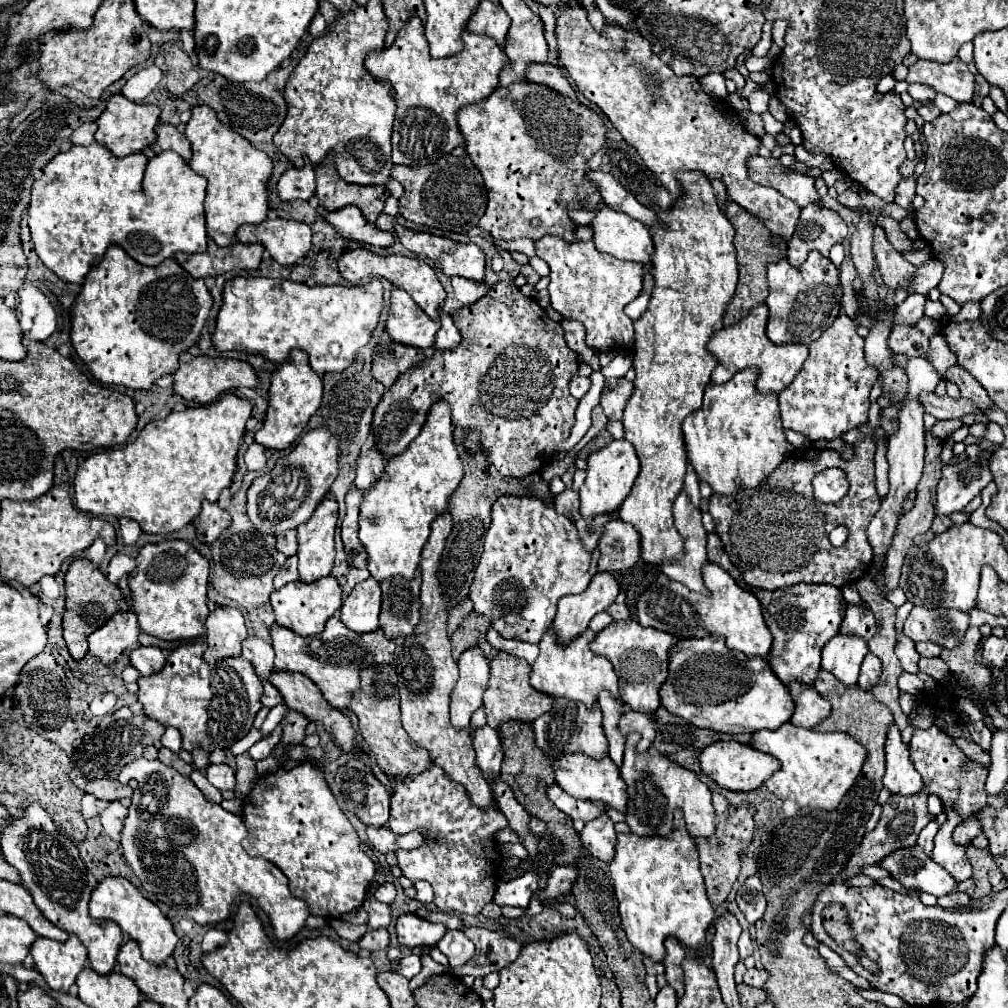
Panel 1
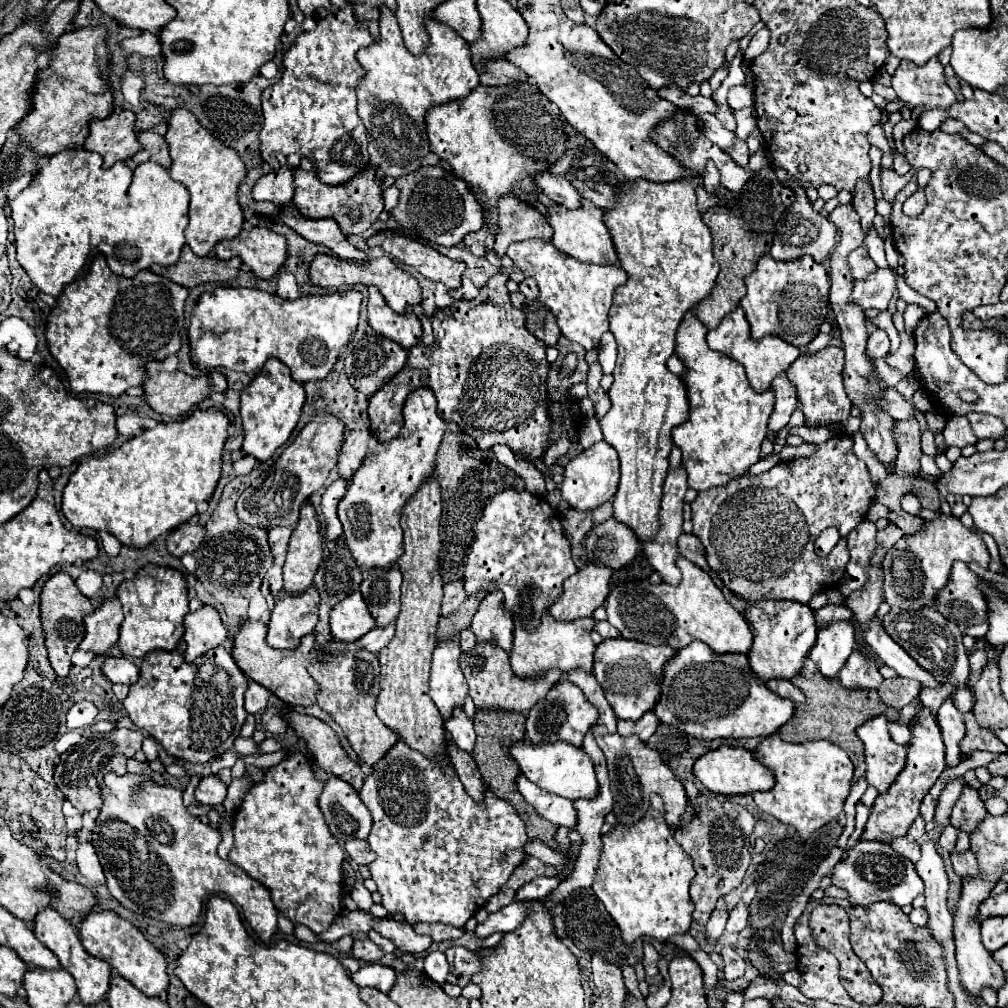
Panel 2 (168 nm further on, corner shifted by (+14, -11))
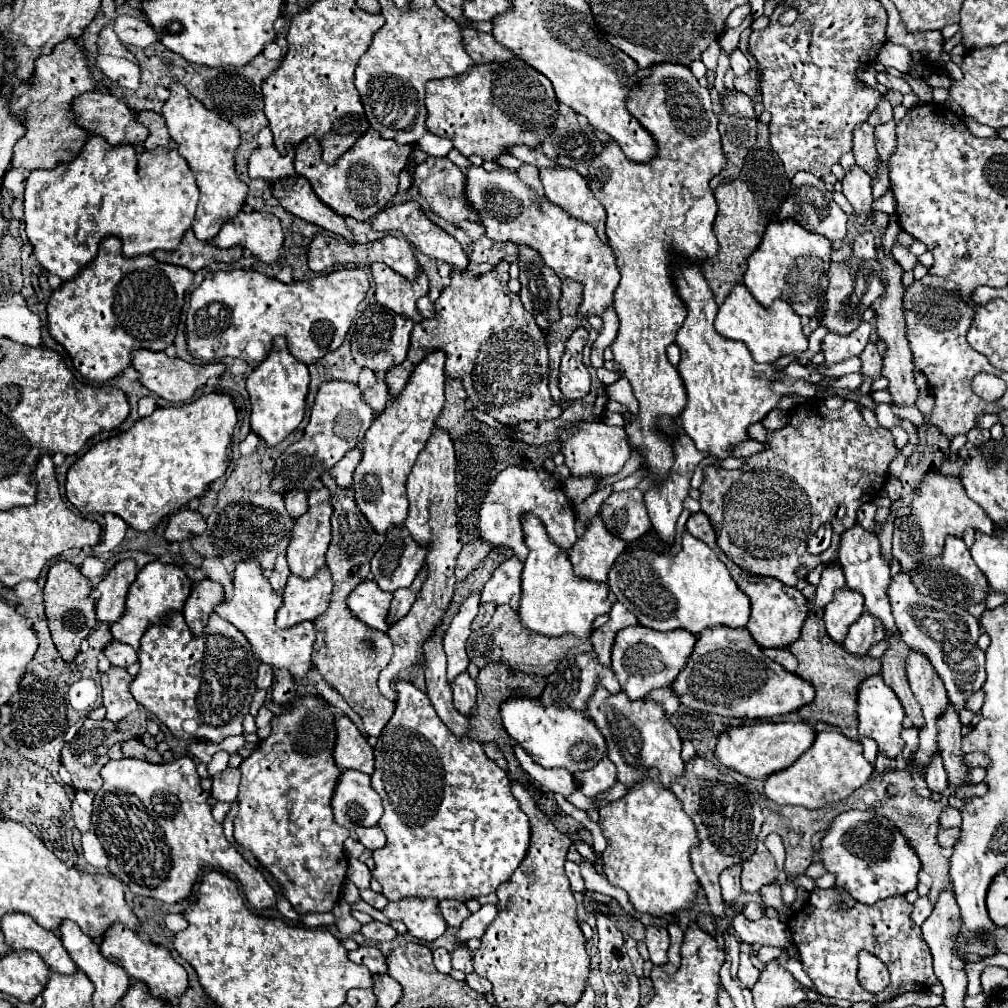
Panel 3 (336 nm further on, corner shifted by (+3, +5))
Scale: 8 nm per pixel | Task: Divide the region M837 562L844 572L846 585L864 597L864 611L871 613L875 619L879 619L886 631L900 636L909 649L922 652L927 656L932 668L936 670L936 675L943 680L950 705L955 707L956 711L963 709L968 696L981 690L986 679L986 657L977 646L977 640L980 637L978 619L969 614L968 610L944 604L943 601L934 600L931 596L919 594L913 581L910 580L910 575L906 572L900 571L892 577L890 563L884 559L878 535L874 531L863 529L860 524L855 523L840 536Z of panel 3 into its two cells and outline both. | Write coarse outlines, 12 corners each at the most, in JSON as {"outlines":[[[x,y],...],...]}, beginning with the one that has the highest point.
{"outlines":[[[857,523],[837,562],[864,611],[900,636],[886,593],[892,577],[878,535]],[[906,572],[886,593],[901,639],[927,656],[950,705],[981,690],[978,619],[919,594]]]}

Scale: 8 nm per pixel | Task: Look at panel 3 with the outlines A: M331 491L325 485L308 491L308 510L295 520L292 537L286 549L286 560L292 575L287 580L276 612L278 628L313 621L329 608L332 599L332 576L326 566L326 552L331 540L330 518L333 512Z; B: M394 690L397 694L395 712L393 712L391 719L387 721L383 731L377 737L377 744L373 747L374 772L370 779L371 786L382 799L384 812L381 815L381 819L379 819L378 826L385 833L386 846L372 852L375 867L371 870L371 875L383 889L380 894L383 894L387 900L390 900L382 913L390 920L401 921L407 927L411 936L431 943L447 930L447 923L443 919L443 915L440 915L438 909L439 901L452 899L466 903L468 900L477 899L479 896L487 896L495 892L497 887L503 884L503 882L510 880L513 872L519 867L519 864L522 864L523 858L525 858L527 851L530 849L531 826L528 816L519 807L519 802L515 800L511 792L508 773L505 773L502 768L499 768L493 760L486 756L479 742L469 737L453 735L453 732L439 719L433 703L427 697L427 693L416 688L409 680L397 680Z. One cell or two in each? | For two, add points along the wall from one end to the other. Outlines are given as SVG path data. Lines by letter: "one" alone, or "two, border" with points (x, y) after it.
A: two, border (325, 566), (323, 565), (307, 578), (292, 575)
B: two, border (389, 901), (411, 895), (434, 897), (438, 901)

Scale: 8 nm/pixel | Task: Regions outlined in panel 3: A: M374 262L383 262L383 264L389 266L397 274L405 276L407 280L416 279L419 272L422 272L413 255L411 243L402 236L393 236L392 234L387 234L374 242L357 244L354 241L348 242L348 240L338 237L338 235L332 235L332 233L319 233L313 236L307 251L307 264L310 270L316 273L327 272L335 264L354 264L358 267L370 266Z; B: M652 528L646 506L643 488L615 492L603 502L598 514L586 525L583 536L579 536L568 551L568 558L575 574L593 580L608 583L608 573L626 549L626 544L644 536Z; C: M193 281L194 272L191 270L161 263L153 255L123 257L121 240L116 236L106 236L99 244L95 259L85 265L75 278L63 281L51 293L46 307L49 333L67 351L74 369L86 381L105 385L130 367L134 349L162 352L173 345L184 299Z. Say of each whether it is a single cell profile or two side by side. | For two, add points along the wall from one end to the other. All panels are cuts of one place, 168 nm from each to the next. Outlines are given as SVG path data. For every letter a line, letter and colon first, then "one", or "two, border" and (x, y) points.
A: one
B: two, border (598, 512), (604, 526), (626, 543)
C: one

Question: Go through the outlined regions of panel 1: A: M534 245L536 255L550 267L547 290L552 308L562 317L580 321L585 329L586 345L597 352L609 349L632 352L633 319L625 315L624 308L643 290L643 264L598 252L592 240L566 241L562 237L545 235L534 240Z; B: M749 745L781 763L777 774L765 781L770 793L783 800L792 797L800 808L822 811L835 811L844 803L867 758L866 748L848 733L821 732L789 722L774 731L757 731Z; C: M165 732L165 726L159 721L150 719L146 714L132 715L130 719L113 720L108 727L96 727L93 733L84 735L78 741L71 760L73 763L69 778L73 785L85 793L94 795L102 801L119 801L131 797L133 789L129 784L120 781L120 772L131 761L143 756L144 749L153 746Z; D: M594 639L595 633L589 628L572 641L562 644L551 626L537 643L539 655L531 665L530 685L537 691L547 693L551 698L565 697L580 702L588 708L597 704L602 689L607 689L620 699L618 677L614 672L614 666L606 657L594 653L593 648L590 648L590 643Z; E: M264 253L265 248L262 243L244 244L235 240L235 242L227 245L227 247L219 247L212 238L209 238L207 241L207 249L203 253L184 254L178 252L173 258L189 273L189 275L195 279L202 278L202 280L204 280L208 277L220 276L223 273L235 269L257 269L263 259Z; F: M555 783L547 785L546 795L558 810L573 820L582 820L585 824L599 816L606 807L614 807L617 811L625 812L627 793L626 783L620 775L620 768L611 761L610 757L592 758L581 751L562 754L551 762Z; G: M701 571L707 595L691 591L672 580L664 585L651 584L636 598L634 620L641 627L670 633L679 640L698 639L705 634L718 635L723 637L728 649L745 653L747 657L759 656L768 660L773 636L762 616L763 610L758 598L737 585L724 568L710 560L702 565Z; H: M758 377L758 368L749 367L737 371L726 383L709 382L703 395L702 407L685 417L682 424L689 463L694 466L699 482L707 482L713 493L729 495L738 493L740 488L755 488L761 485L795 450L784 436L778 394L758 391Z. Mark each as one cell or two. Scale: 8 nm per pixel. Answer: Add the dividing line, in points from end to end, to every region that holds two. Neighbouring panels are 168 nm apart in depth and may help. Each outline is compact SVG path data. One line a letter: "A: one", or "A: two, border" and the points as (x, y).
A: one
B: one
C: one
D: one
E: one
F: two, border (555, 783), (574, 797), (589, 800), (596, 799), (606, 806)
G: one
H: one

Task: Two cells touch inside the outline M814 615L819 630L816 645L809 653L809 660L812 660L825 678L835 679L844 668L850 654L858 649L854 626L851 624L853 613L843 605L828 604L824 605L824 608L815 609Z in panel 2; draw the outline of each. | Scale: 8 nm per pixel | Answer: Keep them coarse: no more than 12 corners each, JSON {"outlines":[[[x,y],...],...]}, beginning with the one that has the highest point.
{"outlines":[[[843,605],[815,609],[817,628],[835,622],[852,622],[853,613]],[[852,625],[818,630],[809,653],[825,678],[837,678],[858,649]]]}

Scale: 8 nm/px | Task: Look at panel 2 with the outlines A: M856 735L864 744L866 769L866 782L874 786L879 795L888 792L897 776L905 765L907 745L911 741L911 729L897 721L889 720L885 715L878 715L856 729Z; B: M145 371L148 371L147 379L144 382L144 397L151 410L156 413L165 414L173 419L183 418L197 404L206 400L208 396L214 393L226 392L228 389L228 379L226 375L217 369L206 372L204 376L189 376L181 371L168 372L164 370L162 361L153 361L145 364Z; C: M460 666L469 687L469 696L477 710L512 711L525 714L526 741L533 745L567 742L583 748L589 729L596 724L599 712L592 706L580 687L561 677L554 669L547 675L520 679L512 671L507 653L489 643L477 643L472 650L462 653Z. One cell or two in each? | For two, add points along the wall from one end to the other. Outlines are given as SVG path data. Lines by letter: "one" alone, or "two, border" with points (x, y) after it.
A: two, border (890, 720), (886, 725), (889, 735), (896, 742), (906, 747)
B: one
C: two, border (561, 677), (544, 696), (526, 714)

